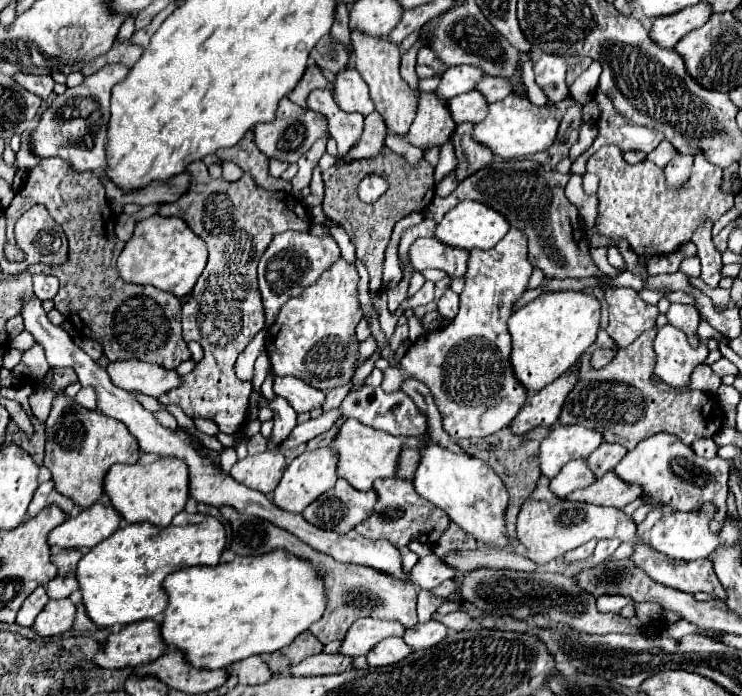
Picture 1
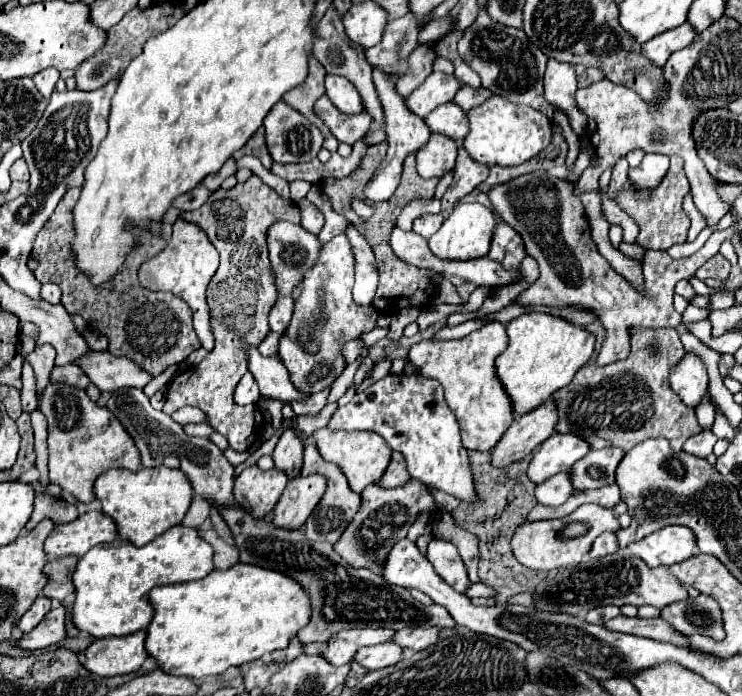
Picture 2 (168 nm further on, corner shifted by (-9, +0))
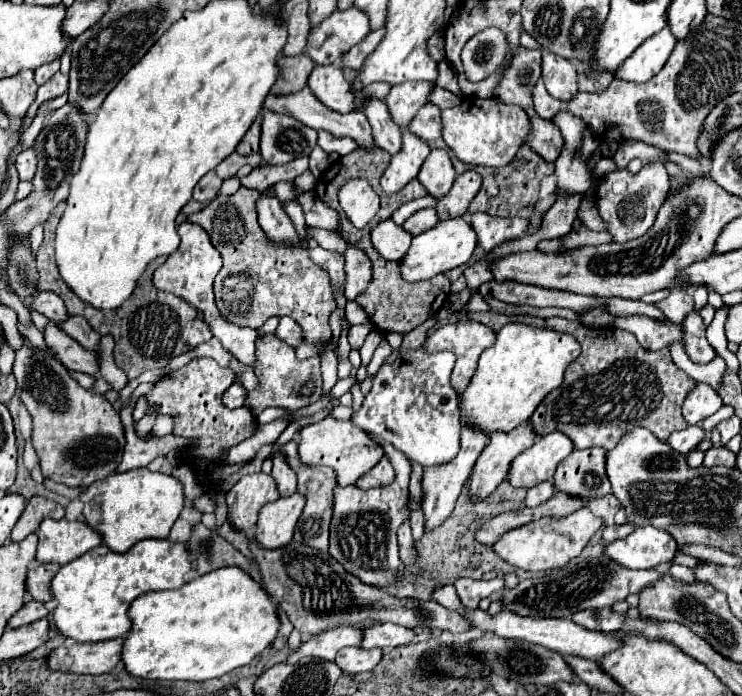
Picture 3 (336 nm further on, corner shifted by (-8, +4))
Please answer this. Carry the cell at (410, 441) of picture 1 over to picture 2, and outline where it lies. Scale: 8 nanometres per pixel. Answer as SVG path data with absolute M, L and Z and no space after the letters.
M395 451L393 459L391 459L391 465L387 467L387 475L379 483L383 487L399 487L399 485L405 485L407 481L411 481L409 471L407 471L407 463L405 463L403 455L399 451Z

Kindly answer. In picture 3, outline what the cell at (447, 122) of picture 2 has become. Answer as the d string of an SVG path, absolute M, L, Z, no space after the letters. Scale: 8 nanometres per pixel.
M426 103L416 117L410 121L408 131L422 141L434 141L440 137L440 109L434 109L434 105Z

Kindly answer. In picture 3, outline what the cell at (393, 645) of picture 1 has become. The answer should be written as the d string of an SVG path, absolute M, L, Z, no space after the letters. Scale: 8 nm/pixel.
M346 647L346 649L340 649L334 663L344 671L344 673L350 673L350 675L358 675L358 673L364 673L364 671L372 671L382 659L382 651L380 649L358 649L358 647Z

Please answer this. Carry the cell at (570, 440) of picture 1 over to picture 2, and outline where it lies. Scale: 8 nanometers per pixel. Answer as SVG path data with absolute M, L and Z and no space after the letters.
M555 433L535 451L533 461L527 469L527 475L531 477L531 481L539 485L561 471L569 471L589 451L591 451L591 445L583 437L573 433L567 433L567 435Z

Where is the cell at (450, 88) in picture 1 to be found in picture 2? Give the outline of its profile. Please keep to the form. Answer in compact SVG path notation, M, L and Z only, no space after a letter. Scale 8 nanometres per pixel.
M431 73L427 81L407 97L407 105L419 117L427 117L439 105L451 101L461 89L461 81L455 75Z

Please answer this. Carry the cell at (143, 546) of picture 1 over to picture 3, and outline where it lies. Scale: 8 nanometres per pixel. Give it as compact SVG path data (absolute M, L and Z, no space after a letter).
M144 539L126 553L112 553L106 545L100 545L60 567L52 579L50 591L58 603L54 609L54 625L64 637L78 643L124 637L130 629L130 619L126 617L130 603L148 591L178 589L184 585L184 575L190 569L192 565L188 561L188 549L184 543L172 543L168 539Z

